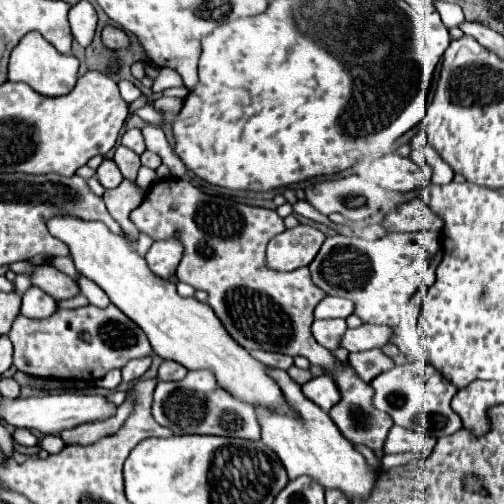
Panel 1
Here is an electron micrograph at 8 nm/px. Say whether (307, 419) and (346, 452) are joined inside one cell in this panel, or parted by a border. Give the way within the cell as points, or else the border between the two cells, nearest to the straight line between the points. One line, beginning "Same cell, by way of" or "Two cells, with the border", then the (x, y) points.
Same cell, by way of (326, 433)

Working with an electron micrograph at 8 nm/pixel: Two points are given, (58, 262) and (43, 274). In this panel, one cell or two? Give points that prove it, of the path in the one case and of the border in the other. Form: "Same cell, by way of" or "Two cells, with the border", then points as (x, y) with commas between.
Two cells, with the border (51, 263), (56, 269), (59, 269), (77, 282)

